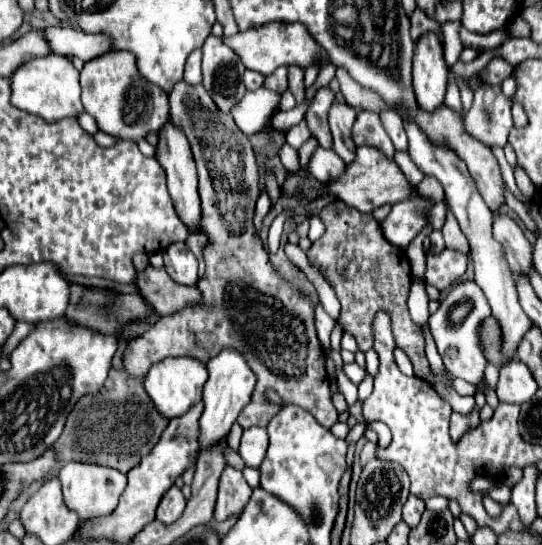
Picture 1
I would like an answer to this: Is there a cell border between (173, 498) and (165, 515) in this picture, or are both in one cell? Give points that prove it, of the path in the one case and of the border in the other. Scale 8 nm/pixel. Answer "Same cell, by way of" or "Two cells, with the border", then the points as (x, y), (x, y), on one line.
Same cell, by way of (170, 506)

